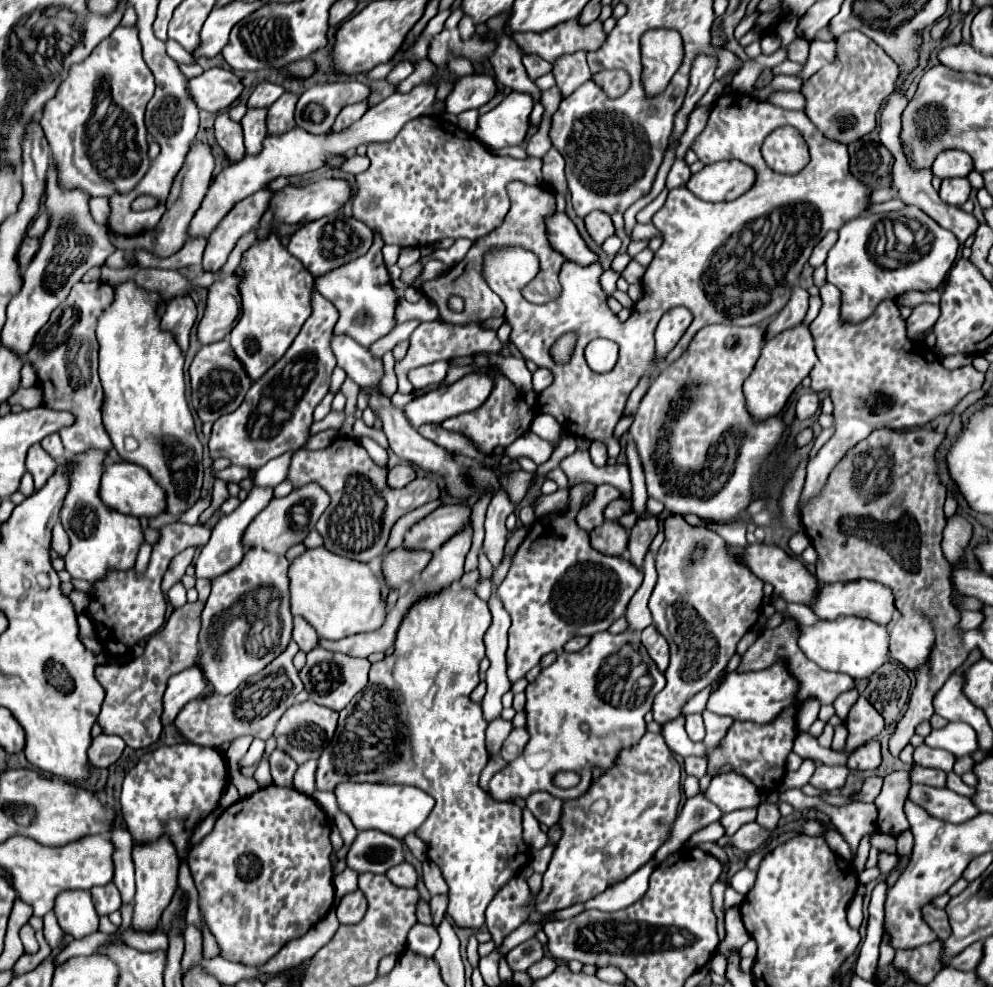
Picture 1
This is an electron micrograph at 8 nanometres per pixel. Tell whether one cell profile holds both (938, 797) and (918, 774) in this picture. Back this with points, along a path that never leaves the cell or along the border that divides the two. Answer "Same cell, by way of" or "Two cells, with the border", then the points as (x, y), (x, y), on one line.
Two cells, with the border (913, 787), (916, 787), (918, 784), (923, 784), (934, 788), (947, 787)

